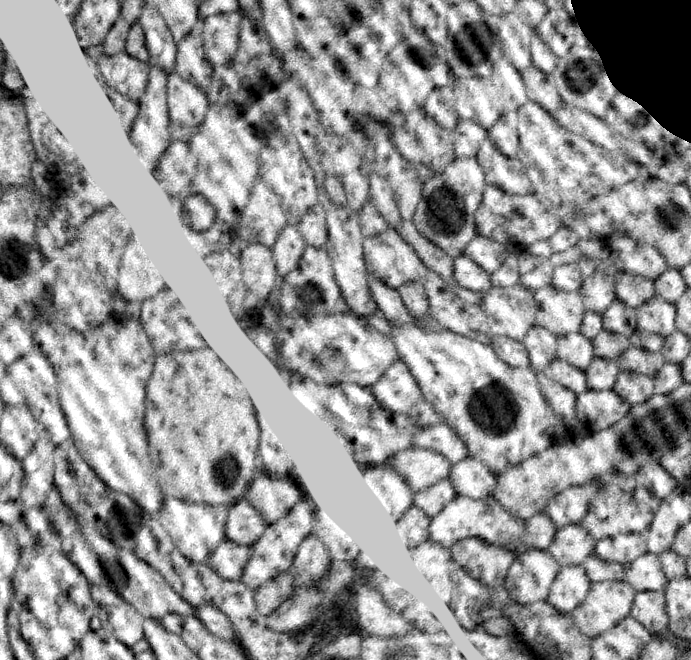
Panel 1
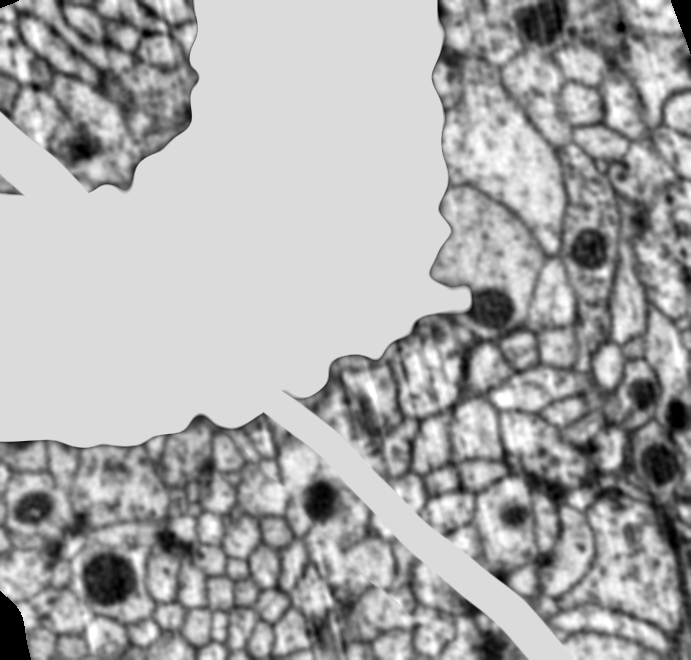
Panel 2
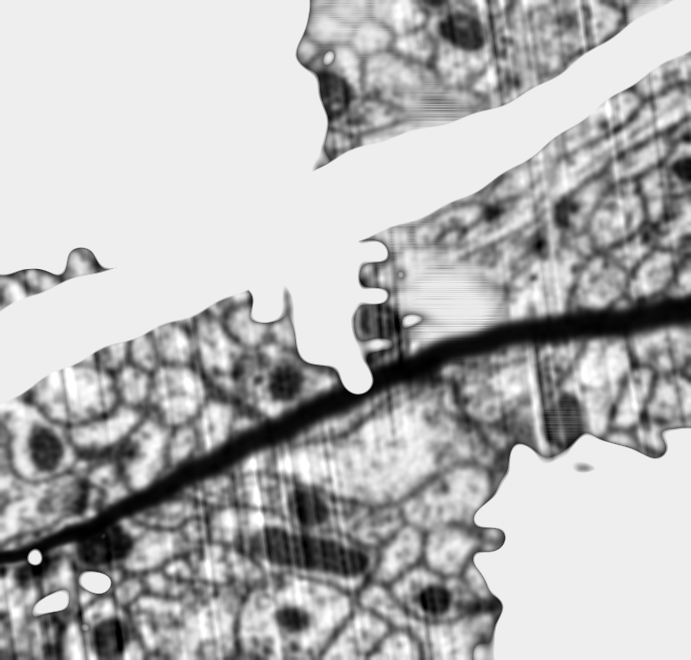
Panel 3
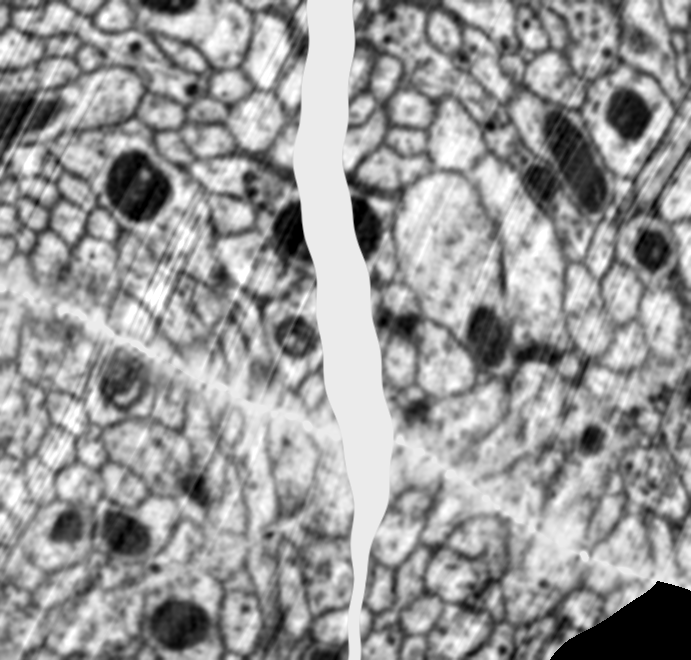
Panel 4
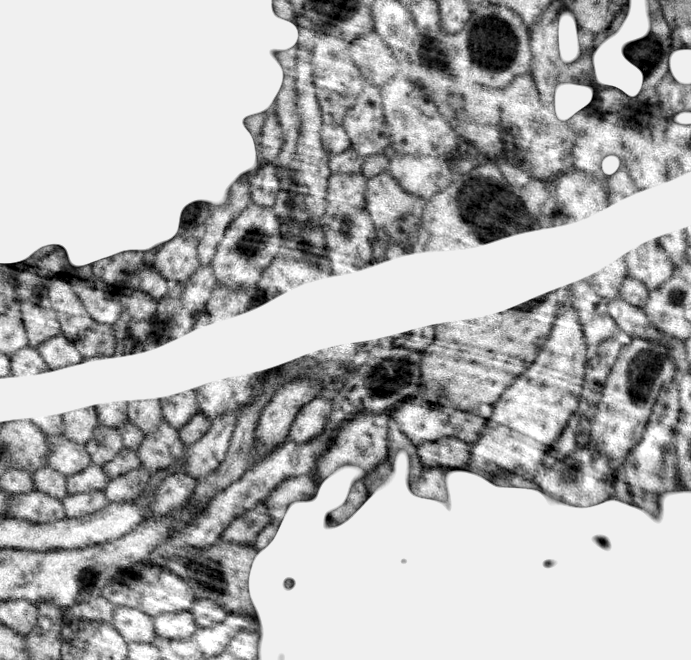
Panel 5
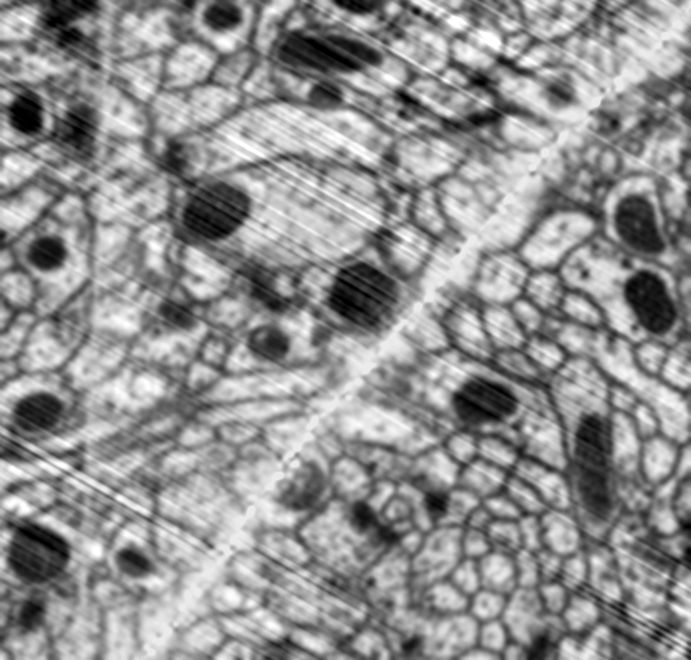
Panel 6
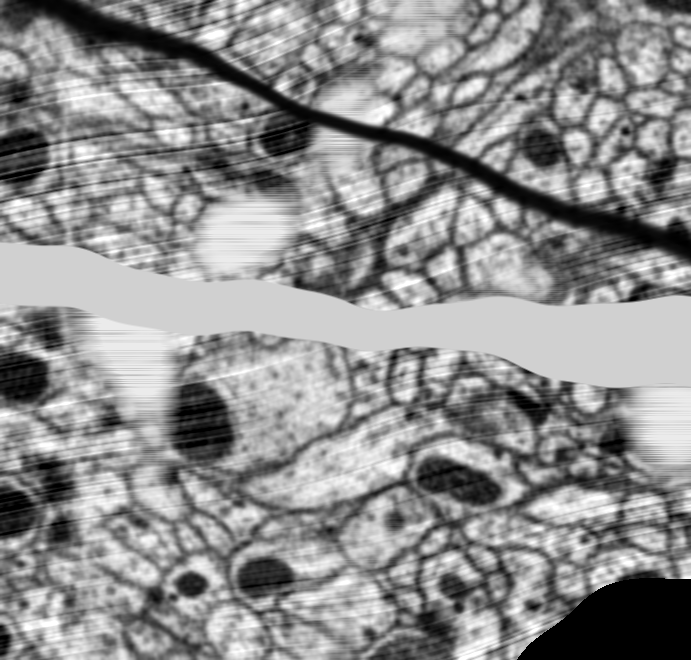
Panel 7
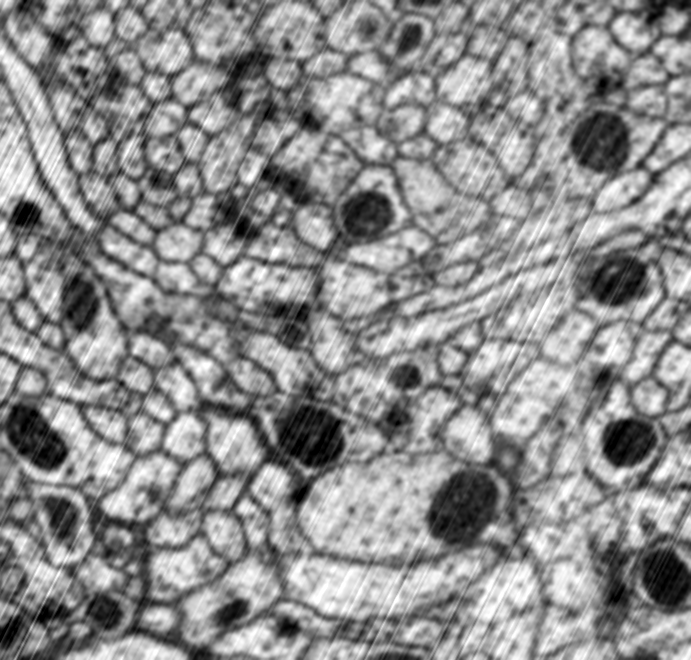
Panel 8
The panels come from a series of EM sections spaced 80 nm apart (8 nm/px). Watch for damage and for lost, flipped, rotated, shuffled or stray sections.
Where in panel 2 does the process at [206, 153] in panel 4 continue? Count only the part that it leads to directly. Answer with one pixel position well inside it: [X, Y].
[433, 448]

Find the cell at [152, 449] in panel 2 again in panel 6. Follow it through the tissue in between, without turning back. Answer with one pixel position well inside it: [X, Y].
[284, 547]

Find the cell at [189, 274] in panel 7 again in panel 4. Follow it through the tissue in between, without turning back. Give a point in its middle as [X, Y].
[446, 367]

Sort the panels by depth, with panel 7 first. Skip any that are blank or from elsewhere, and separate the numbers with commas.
7, 5, 8, 6, 4, 3, 1, 2

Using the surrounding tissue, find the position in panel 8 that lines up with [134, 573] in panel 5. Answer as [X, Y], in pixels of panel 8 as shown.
[51, 255]

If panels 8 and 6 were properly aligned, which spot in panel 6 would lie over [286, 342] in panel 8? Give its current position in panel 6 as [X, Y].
[388, 366]

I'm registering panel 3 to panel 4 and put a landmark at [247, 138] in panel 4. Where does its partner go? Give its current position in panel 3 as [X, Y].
[185, 371]

